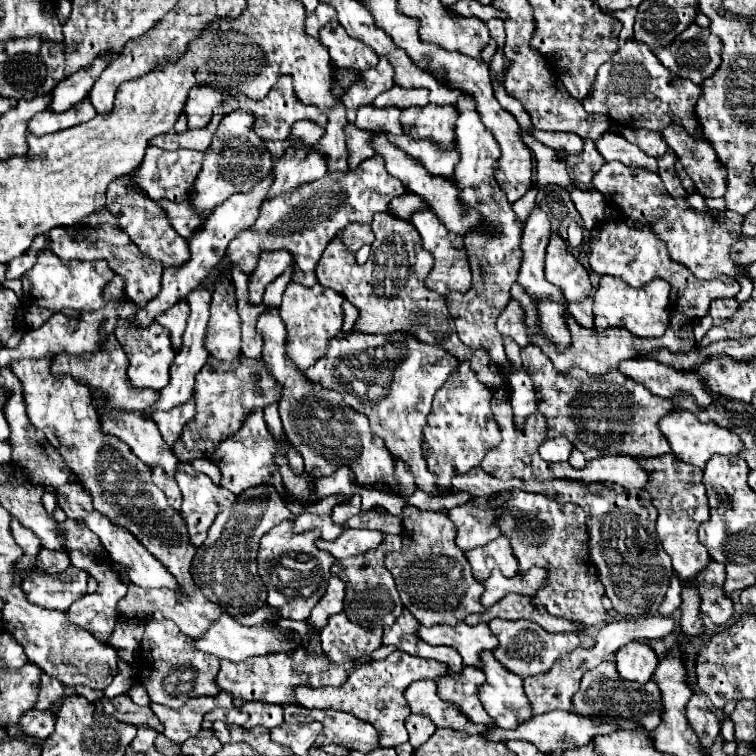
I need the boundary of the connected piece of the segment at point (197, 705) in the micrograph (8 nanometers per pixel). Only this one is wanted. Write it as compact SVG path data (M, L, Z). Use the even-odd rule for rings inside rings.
M219 692L217 696L211 698L193 698L187 700L183 708L173 710L173 708L165 708L161 704L151 704L155 716L159 718L159 722L165 726L165 736L169 740L173 740L175 744L183 744L187 738L197 736L197 732L201 730L201 722L207 710L213 708L223 708L227 700L227 692Z

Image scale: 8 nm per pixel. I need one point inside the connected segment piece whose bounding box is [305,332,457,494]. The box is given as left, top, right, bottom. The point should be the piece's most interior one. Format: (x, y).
(403, 373)

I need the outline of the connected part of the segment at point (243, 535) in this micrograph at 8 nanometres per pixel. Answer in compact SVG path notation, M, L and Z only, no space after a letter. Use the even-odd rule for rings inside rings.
M269 486L249 488L241 496L237 496L233 508L225 508L221 516L209 528L209 536L203 546L199 546L197 556L193 560L193 580L201 588L201 592L225 608L229 614L247 614L267 604L267 588L257 572L257 548L263 534L267 534L275 524L287 520L289 508L285 508L285 500L277 496Z

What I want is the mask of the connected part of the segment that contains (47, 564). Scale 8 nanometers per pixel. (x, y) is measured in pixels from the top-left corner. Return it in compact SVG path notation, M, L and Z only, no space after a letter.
M41 548L35 566L45 570L47 574L59 574L59 572L65 572L71 566L71 562L67 552L53 552L53 550Z

